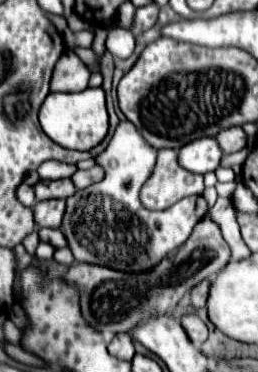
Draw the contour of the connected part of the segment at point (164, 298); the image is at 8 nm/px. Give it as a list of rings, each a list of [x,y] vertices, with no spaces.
[[[203,219],[197,223],[187,243],[183,243],[177,251],[163,259],[157,265],[157,271],[153,271],[153,275],[121,275],[119,271],[109,271],[107,267],[75,263],[69,267],[63,281],[79,289],[83,319],[97,331],[109,329],[113,335],[117,335],[133,329],[133,323],[149,315],[149,311],[171,311],[181,301],[185,291],[189,291],[203,279],[217,275],[217,271],[221,271],[229,263],[229,257],[229,245],[225,243],[217,223],[211,219]]]

